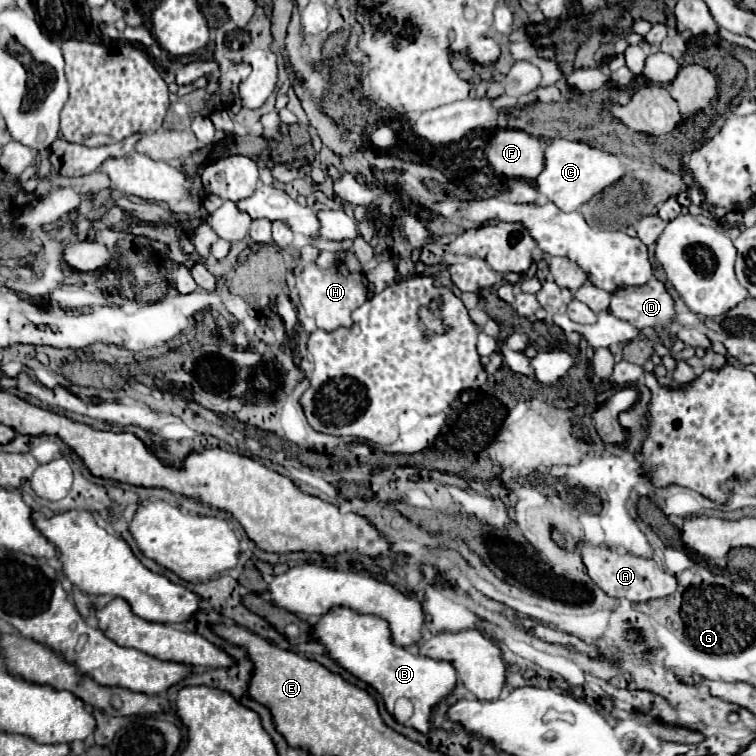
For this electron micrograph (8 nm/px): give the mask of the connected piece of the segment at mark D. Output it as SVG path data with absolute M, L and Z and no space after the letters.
M651 278L643 286L627 286L613 292L609 312L639 330L663 328L675 320L675 300L663 282Z

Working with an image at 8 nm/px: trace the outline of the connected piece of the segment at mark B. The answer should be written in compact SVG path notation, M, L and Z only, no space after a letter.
M331 608L331 612L323 614L311 630L311 638L315 638L327 650L327 656L331 660L339 662L339 666L347 668L355 678L373 686L383 696L389 714L393 714L397 698L409 698L413 704L413 716L409 718L409 726L423 734L429 732L431 708L441 698L445 698L457 682L455 668L449 662L409 654L405 648L391 642L391 632L385 620L369 614L357 614L349 608Z

